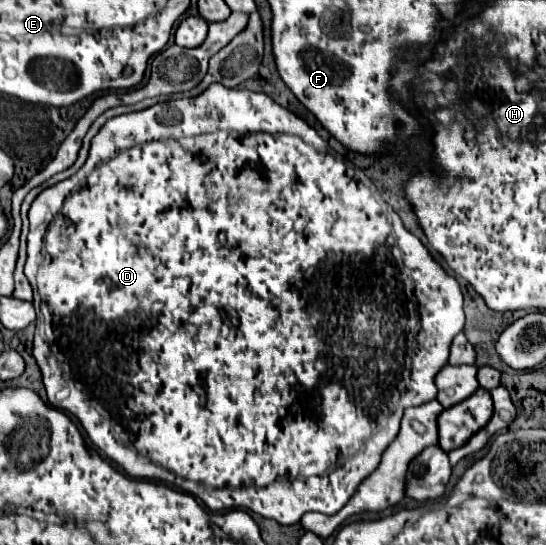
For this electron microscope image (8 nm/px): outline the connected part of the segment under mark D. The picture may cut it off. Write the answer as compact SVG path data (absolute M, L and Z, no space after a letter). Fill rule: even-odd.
M212 84L196 98L178 98L178 100L158 102L158 104L154 104L146 110L122 114L122 116L116 116L116 118L108 120L100 128L100 132L94 136L92 146L90 146L90 156L86 160L86 164L72 178L42 190L36 196L36 200L32 202L28 218L30 218L28 252L42 254L42 242L44 242L44 258L40 262L40 270L38 270L36 278L38 278L38 292L42 296L42 300L48 304L48 310L50 310L50 314L46 316L46 342L50 346L40 346L40 342L36 342L36 350L32 350L32 354L36 358L36 364L40 366L42 382L44 382L44 388L48 392L48 402L54 404L54 408L66 410L72 416L76 416L78 422L82 424L82 428L86 430L88 438L92 440L92 444L96 448L100 448L118 466L122 466L132 478L136 478L136 480L158 480L158 482L172 484L172 486L180 488L182 492L188 492L194 498L202 500L204 506L212 512L246 508L246 510L252 510L252 512L256 512L264 518L272 518L282 526L290 526L290 524L300 522L300 518L306 512L336 514L338 510L342 510L346 506L346 502L354 496L360 482L378 468L384 448L388 448L388 444L398 434L402 412L410 406L420 406L420 404L426 404L426 402L436 398L434 376L440 372L440 368L446 366L450 342L458 332L462 332L462 326L464 326L460 284L456 282L456 278L448 276L446 270L440 268L440 264L430 256L426 246L414 234L410 234L404 228L400 216L380 198L378 188L364 174L364 170L360 170L350 160L346 160L342 154L332 150L330 144L326 140L322 140L318 136L318 132L314 128L310 128L302 118L298 118L294 112L282 108L280 104L276 104L272 98L268 98L262 92L232 90L232 88L226 88L226 86L220 86L220 84ZM62 206L68 206L68 214L58 214ZM84 322L92 322L92 326L88 326L88 330L92 330L92 334L84 334ZM64 384L70 388L68 398L58 396L58 392L64 390Z

